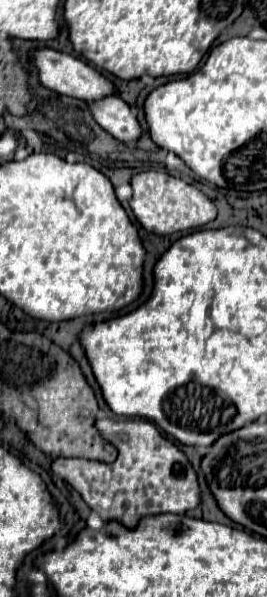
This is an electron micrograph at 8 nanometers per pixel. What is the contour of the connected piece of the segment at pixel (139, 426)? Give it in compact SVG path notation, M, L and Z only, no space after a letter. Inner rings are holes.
M96 420L96 428L102 438L118 450L114 464L100 464L82 458L59 458L50 464L50 470L64 482L68 482L92 512L104 520L118 520L128 528L134 528L142 516L174 512L182 514L198 506L200 490L196 472L186 460L184 452L166 440L158 428L148 420Z

